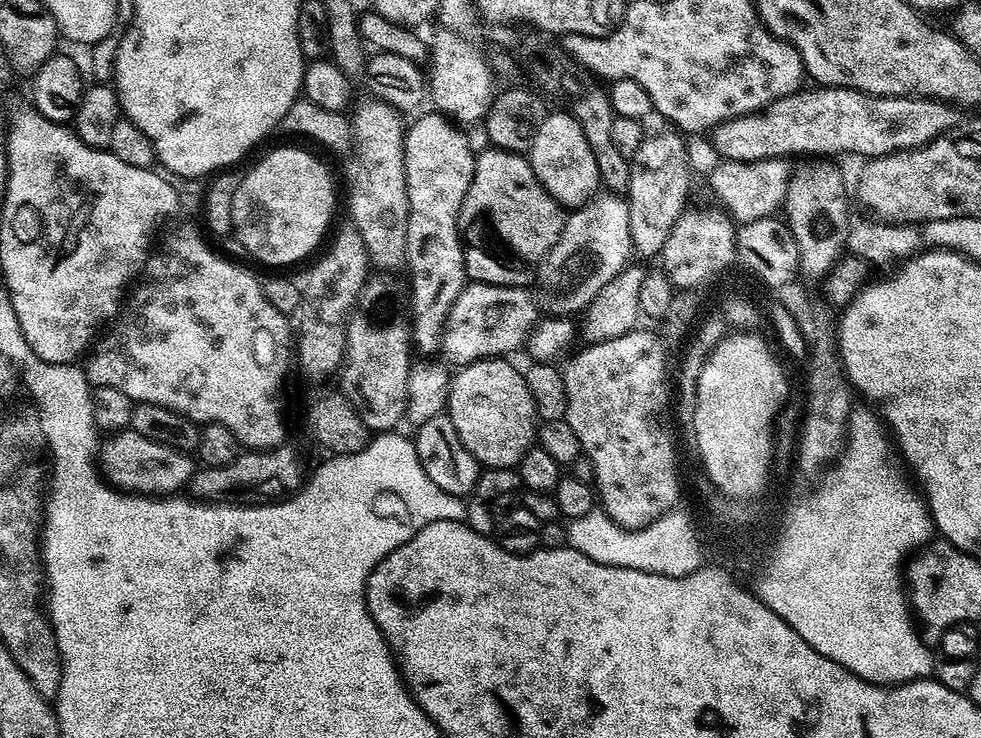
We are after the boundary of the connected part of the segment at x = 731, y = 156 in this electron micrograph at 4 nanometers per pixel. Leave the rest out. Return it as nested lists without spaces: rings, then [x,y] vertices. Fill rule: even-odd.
[[[812,86],[812,89],[801,90],[790,94],[781,100],[775,100],[774,103],[768,105],[767,108],[752,112],[749,116],[740,116],[734,120],[728,120],[725,124],[720,124],[710,136],[710,139],[716,143],[719,154],[726,160],[775,160],[777,158],[793,158],[792,156],[840,156],[845,152],[848,156],[864,156],[863,158],[871,158],[873,156],[889,156],[895,152],[908,152],[911,148],[921,148],[926,146],[932,140],[936,140],[939,136],[945,136],[953,128],[961,123],[962,117],[959,116],[957,109],[953,105],[943,100],[933,100],[926,96],[871,96],[865,92],[859,92],[853,88],[830,88],[827,86]]]

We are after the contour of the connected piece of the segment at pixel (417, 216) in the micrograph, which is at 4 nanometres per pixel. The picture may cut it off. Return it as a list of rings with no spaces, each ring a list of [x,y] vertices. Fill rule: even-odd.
[[[429,111],[429,116],[417,115],[416,121],[407,125],[404,133],[404,161],[406,162],[406,186],[408,187],[408,233],[406,234],[406,264],[412,267],[412,280],[410,279],[410,323],[412,325],[412,342],[417,353],[419,352],[437,352],[441,351],[444,342],[444,324],[448,320],[450,310],[458,298],[458,294],[463,290],[466,283],[466,273],[464,271],[464,245],[462,243],[461,233],[456,227],[460,217],[460,207],[466,198],[466,190],[470,190],[470,182],[474,178],[476,169],[476,156],[472,148],[468,145],[466,137],[462,136],[460,131],[447,117],[441,116],[439,112]]]

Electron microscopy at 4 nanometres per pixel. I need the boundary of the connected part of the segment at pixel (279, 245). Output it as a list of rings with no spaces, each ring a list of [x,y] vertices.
[[[276,148],[264,156],[252,169],[241,175],[238,194],[234,194],[232,232],[236,240],[256,260],[264,264],[292,264],[304,260],[320,244],[332,211],[336,208],[336,188],[328,168],[316,156],[300,148]]]

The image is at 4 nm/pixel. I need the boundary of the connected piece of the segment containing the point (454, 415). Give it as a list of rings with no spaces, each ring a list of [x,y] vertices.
[[[489,358],[476,360],[473,364],[463,365],[460,372],[451,377],[448,385],[448,407],[446,415],[450,422],[454,422],[454,430],[458,430],[458,438],[462,438],[462,446],[470,450],[477,464],[485,469],[516,468],[526,454],[528,448],[533,447],[538,436],[538,417],[536,407],[530,398],[530,390],[524,381],[524,373],[515,368],[508,358]]]

